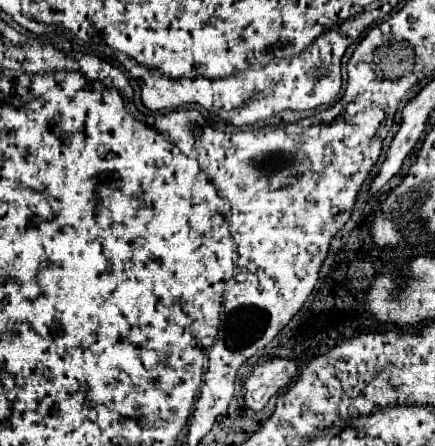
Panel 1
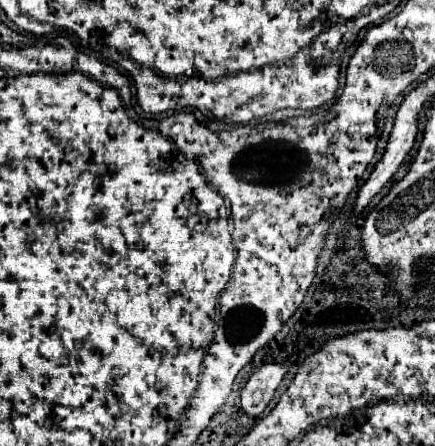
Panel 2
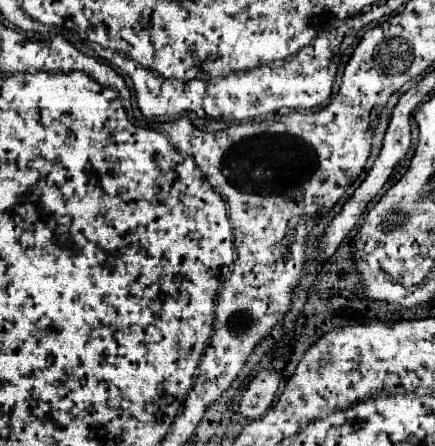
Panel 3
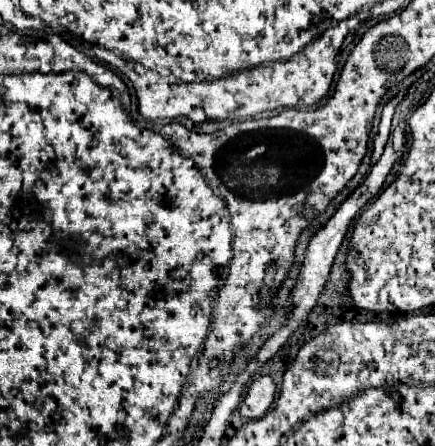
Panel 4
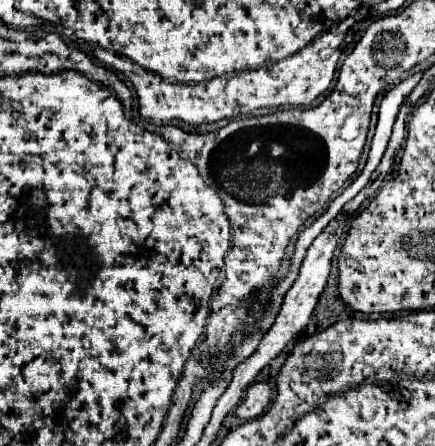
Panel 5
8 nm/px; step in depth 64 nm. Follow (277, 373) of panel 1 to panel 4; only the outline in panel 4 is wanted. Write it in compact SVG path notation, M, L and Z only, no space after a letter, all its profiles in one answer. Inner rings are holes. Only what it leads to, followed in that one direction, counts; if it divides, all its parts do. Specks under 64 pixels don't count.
M258 376L250 384L250 388L246 392L246 398L238 408L240 416L250 418L250 420L262 418L270 410L272 402L274 402L274 394L276 394L274 380L270 376Z

